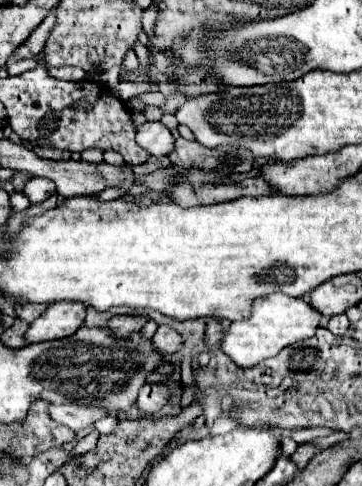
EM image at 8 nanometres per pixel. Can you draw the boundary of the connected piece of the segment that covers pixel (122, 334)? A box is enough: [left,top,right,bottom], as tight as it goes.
[107,315,147,339]

